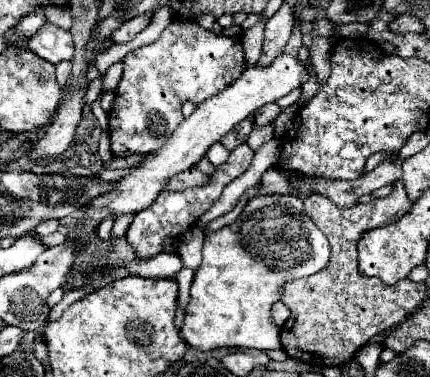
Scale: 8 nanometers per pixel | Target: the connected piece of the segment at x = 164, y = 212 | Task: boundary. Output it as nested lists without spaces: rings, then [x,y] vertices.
[[[240,144],[228,158],[226,164],[218,166],[214,176],[210,178],[210,182],[206,186],[200,186],[200,188],[188,188],[188,190],[182,190],[182,192],[170,192],[170,190],[164,190],[150,208],[146,208],[144,212],[138,212],[132,220],[132,224],[128,226],[128,232],[126,232],[126,242],[134,248],[134,254],[136,254],[136,260],[148,260],[156,254],[162,252],[162,244],[164,244],[164,238],[180,238],[184,236],[192,226],[194,222],[218,200],[218,196],[222,194],[224,186],[230,184],[234,178],[238,178],[242,172],[246,172],[246,168],[250,166],[252,162],[252,148],[248,144]]]

